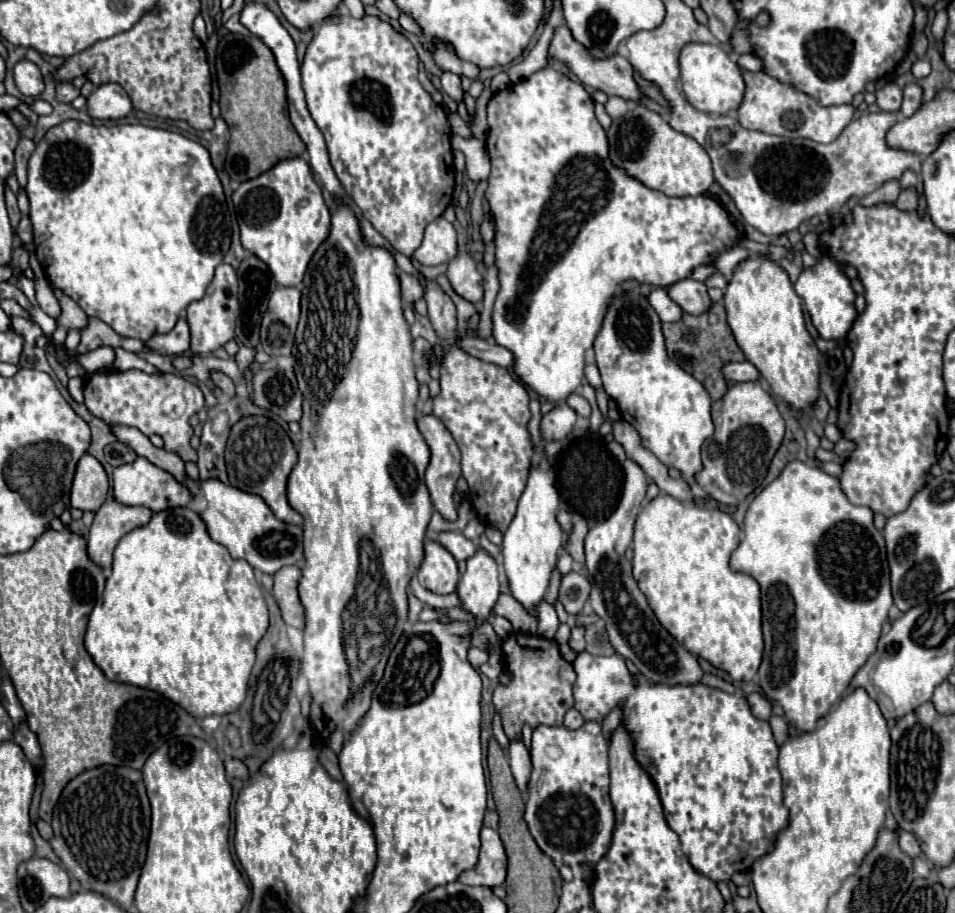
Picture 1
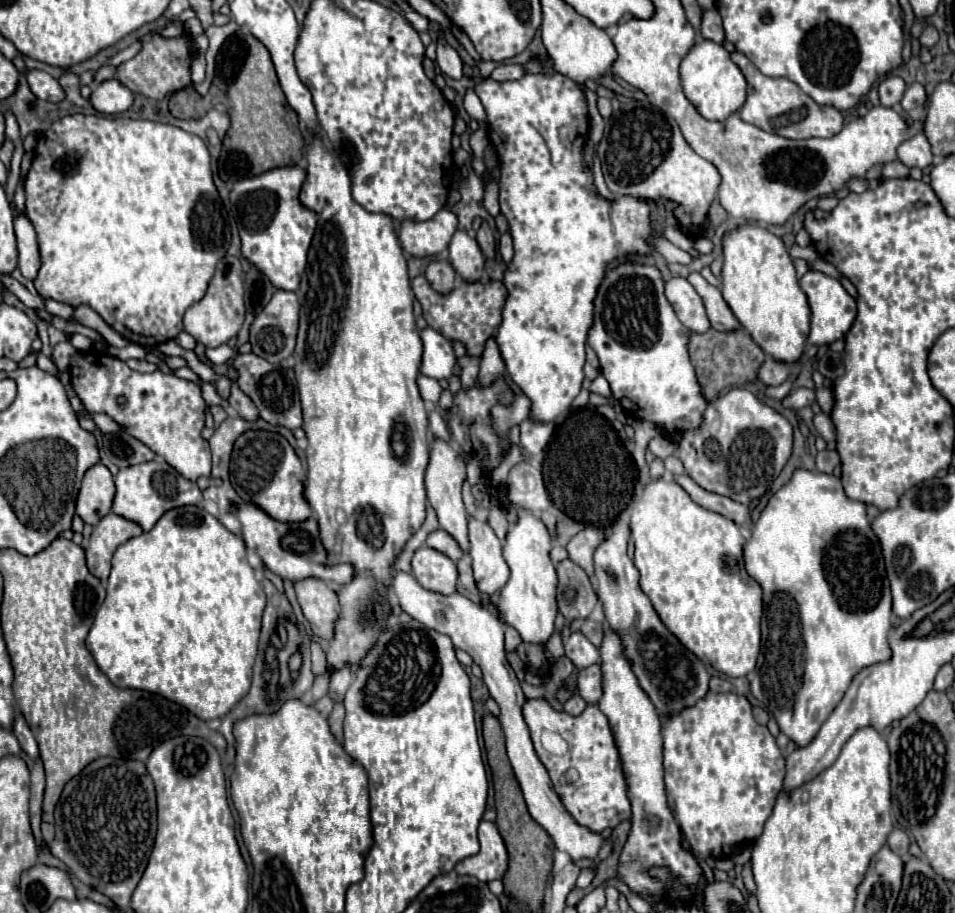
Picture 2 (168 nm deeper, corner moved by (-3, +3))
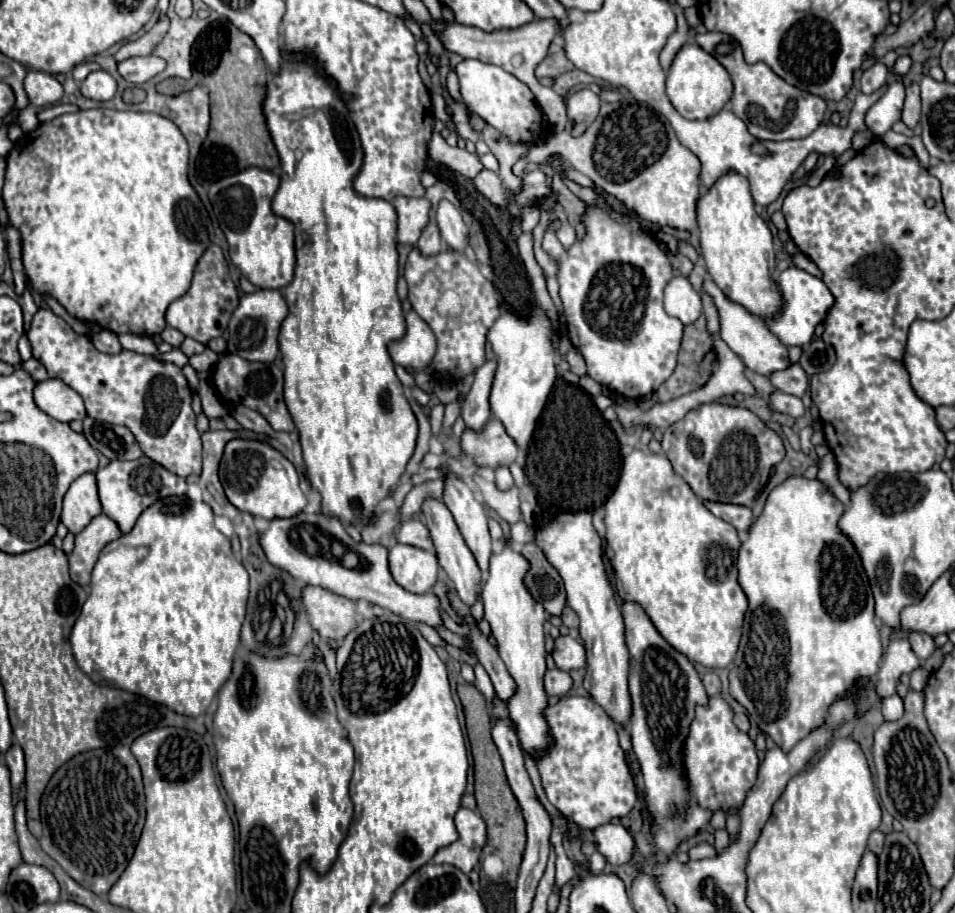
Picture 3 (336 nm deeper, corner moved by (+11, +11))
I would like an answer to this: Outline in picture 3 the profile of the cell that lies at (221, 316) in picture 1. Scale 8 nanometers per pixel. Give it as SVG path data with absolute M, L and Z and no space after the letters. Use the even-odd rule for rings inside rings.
M210 244L196 264L190 290L168 306L166 324L180 330L188 338L194 338L200 344L208 344L208 340L224 334L236 306L238 306L238 290L230 278L224 252L220 246Z

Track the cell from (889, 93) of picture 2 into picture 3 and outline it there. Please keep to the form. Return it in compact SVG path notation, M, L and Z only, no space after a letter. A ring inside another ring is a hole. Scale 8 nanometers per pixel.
M874 62L870 68L864 70L862 80L860 80L860 90L864 94L872 94L878 88L882 88L886 84L886 76L888 76L888 68L882 62Z

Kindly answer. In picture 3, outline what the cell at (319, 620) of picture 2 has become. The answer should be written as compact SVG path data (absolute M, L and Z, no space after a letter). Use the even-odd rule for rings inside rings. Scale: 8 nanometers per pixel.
M306 586L302 600L312 628L330 640L342 640L356 628L356 602L318 586Z

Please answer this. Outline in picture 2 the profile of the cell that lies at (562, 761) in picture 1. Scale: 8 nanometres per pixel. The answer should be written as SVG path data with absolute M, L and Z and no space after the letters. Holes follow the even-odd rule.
M538 698L524 704L524 718L530 728L534 750L546 766L560 802L580 826L592 832L604 832L630 818L630 800L626 796L620 756L608 720L598 706L588 706L582 716L570 716ZM542 738L548 738L548 742L542 742Z

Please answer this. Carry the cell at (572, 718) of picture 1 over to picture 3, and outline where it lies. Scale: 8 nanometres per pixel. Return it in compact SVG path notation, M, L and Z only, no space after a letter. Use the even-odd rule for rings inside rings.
M552 668L544 676L544 686L546 686L546 692L550 696L564 696L572 686L572 678L570 678L568 672Z

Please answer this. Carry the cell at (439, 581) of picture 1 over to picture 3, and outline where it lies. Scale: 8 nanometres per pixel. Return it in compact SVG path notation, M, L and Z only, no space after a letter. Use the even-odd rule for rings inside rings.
M394 544L390 548L388 564L396 584L412 594L426 594L438 578L436 554L408 544Z

